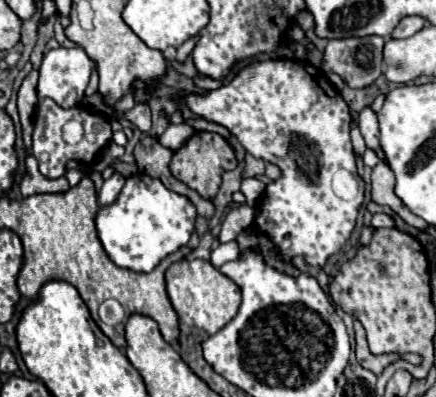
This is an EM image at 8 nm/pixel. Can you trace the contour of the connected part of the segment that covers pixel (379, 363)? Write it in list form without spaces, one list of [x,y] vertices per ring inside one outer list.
[[[354,320],[354,334],[356,334],[356,358],[360,362],[362,368],[372,370],[374,374],[380,374],[388,364],[392,364],[394,360],[398,360],[398,354],[372,354],[368,350],[368,342],[366,342],[366,332],[362,328],[362,324],[358,320]]]

